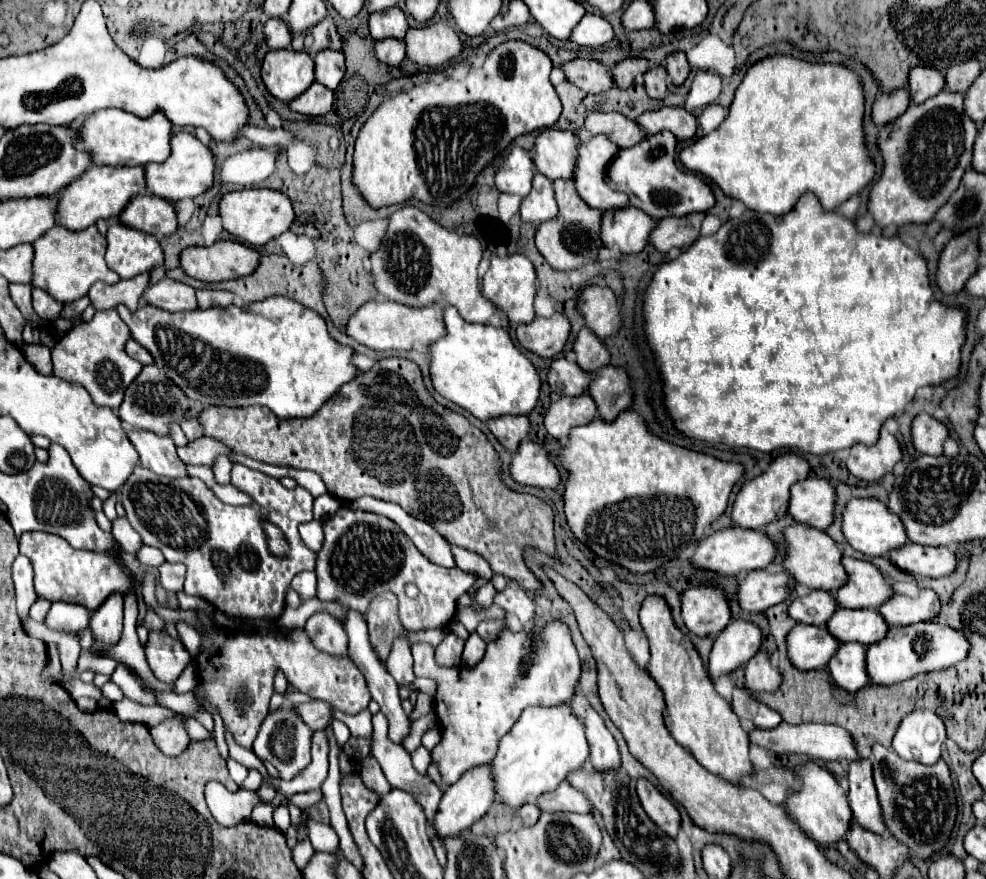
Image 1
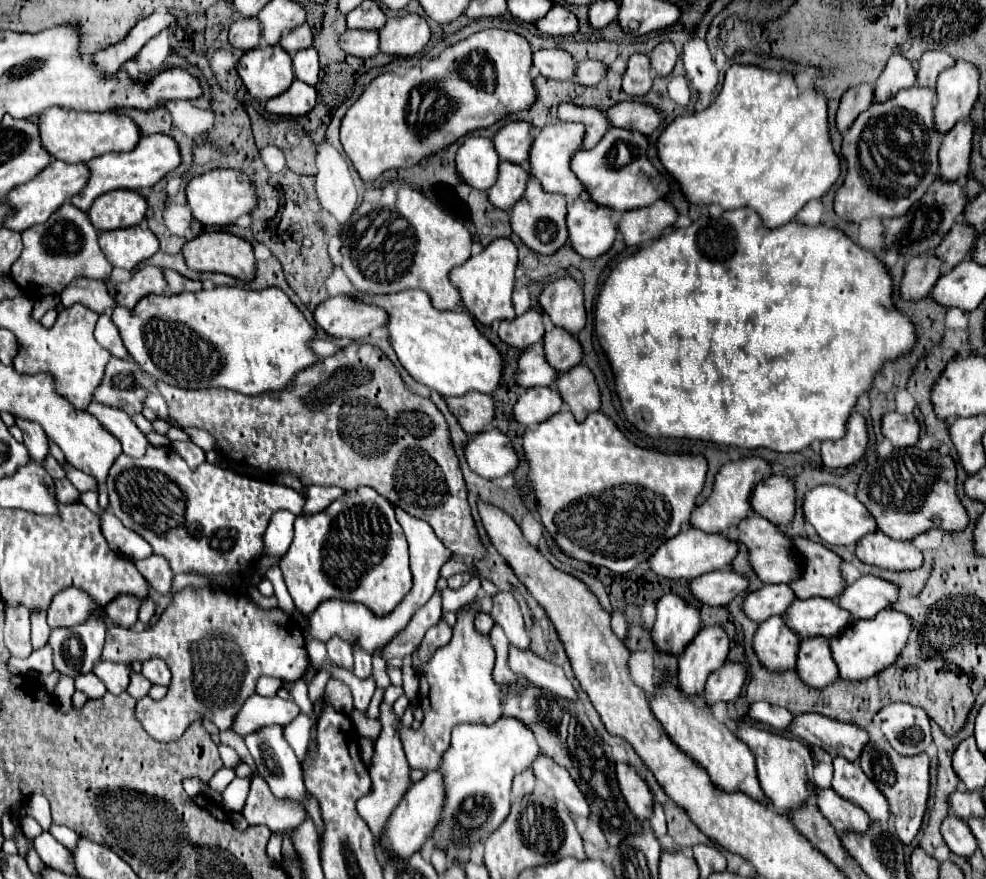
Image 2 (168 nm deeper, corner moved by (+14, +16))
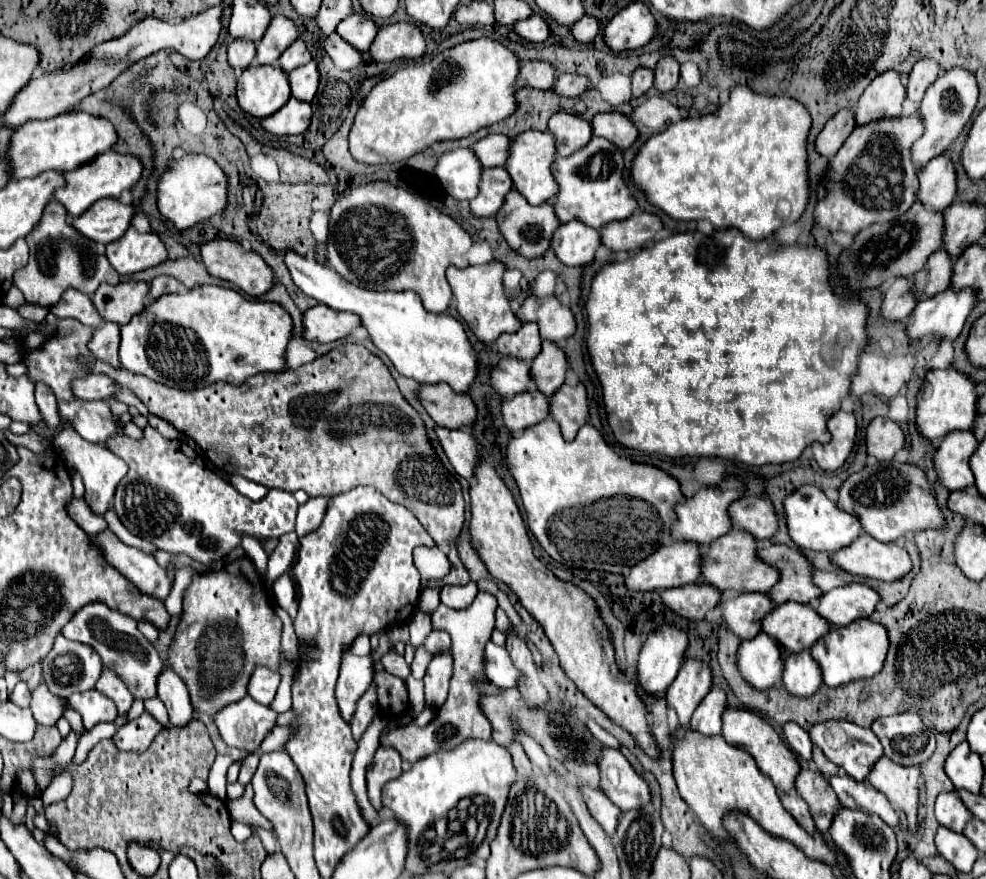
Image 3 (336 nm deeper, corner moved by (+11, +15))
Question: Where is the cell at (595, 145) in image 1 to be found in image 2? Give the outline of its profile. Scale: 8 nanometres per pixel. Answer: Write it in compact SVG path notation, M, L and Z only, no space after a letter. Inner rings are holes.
M559 121L559 124L540 128L536 132L532 148L530 148L530 156L528 156L528 166L530 166L530 174L542 184L542 190L564 194L570 198L584 198L586 196L586 188L570 170L570 160L580 150L582 138L584 138L584 126L576 122Z

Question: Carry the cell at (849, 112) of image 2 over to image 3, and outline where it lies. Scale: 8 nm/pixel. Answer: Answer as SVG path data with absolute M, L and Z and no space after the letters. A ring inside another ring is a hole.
M841 109L839 113L835 113L827 121L823 131L815 139L817 151L821 155L825 155L825 157L833 157L841 149L841 145L845 143L845 139L849 137L849 133L853 129L855 129L855 113L853 113L853 109Z

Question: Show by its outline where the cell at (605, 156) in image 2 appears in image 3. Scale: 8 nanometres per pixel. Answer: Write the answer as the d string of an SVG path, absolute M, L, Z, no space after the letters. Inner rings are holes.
M593 137L581 151L569 157L557 157L553 173L557 173L557 181L561 185L561 193L557 193L553 203L561 223L579 219L589 227L601 229L601 225L625 219L639 209L631 187L623 179L623 149L603 137Z

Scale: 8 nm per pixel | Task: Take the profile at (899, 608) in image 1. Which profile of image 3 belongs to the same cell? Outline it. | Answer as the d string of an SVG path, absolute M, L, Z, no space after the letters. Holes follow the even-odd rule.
M849 583L827 591L819 599L817 613L833 625L849 625L861 617L869 617L879 605L881 595L865 583Z

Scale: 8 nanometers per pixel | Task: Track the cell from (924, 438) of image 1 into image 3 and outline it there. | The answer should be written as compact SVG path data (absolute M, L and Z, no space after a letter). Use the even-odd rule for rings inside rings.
M875 417L867 427L867 453L879 461L891 461L905 447L905 435L895 421Z

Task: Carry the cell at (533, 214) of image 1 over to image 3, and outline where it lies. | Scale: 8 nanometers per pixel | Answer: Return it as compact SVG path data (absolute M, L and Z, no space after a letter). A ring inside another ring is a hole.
M491 167L483 171L481 191L471 201L471 209L479 217L493 217L503 207L507 193L513 189L513 179L503 167Z

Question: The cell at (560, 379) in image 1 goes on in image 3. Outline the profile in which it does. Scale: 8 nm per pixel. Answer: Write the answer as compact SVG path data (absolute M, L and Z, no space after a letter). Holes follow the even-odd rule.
M515 357L501 359L499 365L491 373L491 385L503 397L513 397L521 391L527 391L531 383L533 383L531 365L527 361L515 359Z

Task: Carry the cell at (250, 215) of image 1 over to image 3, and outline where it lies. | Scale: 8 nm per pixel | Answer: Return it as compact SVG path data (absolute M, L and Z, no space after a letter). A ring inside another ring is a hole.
M183 155L181 159L175 159L171 169L161 177L159 189L157 189L157 203L159 211L177 227L177 229L189 229L201 221L207 221L227 207L227 175L223 169L207 155Z

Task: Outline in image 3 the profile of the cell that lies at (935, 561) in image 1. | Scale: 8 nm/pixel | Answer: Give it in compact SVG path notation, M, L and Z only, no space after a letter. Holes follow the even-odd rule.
M861 533L853 545L835 553L833 561L849 573L883 581L897 581L913 567L911 557L903 547L897 543L881 543L867 533Z

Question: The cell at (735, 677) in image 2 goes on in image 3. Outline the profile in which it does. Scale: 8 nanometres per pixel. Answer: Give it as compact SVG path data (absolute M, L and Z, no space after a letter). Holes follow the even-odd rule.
M713 687L699 707L695 709L689 727L703 735L719 735L721 733L721 715L727 709L727 695L723 689Z

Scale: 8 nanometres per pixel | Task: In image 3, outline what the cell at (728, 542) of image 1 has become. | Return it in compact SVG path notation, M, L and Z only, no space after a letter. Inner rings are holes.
M677 541L673 545L663 545L653 553L653 557L647 557L641 561L641 565L635 565L631 573L625 577L625 583L631 591L653 591L653 589L669 589L669 587L681 587L687 583L697 583L701 577L701 545L695 541Z

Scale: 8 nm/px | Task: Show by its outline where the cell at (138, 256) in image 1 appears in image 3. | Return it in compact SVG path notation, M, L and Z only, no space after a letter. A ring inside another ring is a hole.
M131 227L121 239L107 245L107 259L119 275L133 275L163 263L167 249L157 233L139 233Z

